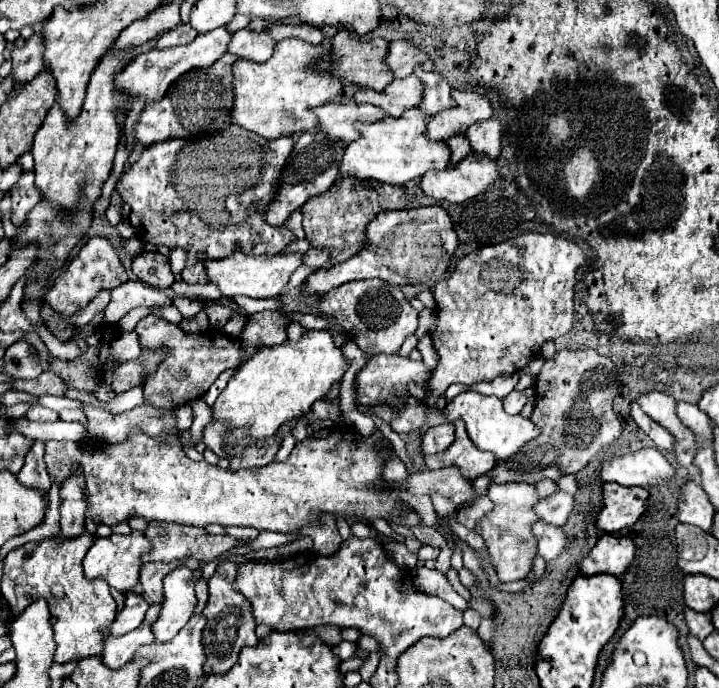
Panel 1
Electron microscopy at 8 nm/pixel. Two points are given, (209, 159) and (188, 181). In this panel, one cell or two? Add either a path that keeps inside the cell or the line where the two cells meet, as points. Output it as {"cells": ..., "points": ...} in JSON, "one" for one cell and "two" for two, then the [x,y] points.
{"cells":"one","points":[[194,166]]}

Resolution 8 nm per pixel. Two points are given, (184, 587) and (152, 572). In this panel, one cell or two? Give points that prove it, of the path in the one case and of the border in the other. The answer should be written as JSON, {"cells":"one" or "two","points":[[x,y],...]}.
{"cells":"two","points":[[163,601],[163,581],[164,578],[172,570],[175,570],[178,566],[181,565],[188,565],[194,571]]}

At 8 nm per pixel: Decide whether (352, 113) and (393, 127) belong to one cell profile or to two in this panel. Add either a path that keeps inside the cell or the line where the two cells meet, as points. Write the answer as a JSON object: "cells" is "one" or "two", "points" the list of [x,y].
{"cells":"two","points":[[346,144],[352,143],[360,137],[358,124],[379,122],[380,120],[386,118],[387,115]]}

